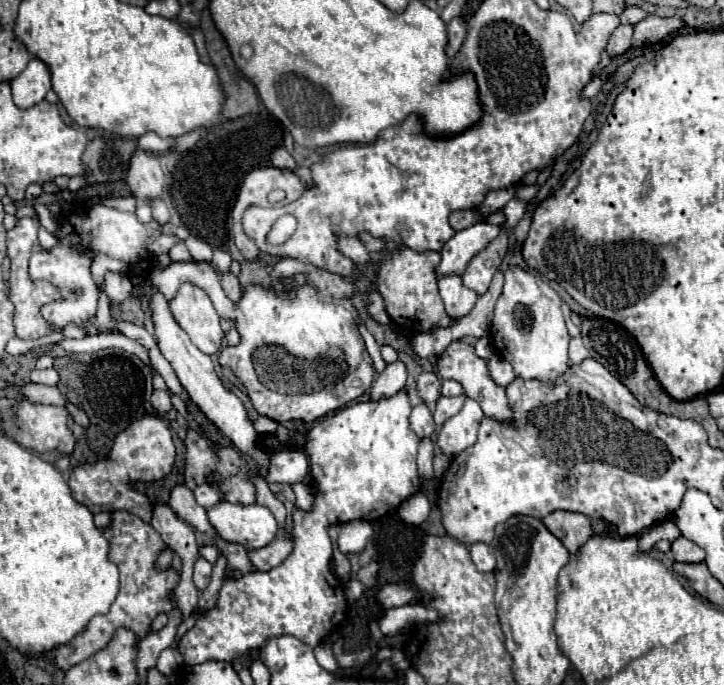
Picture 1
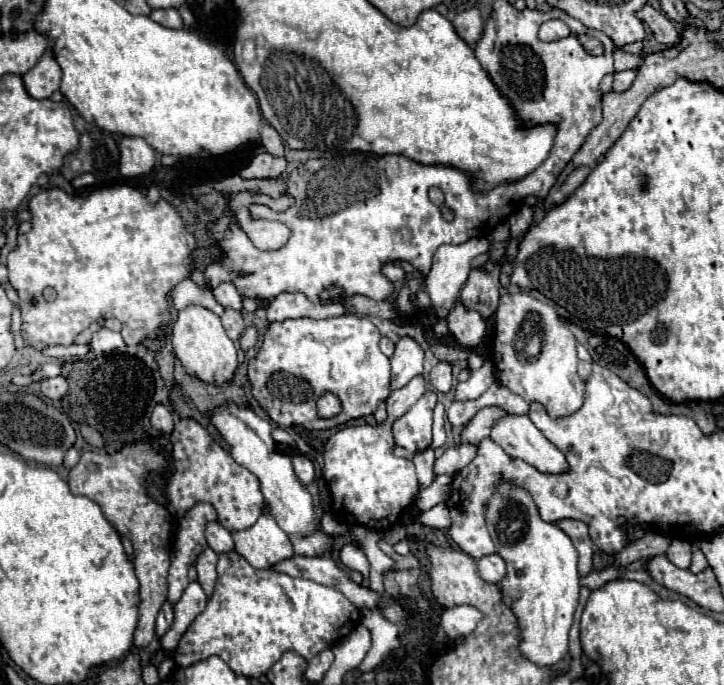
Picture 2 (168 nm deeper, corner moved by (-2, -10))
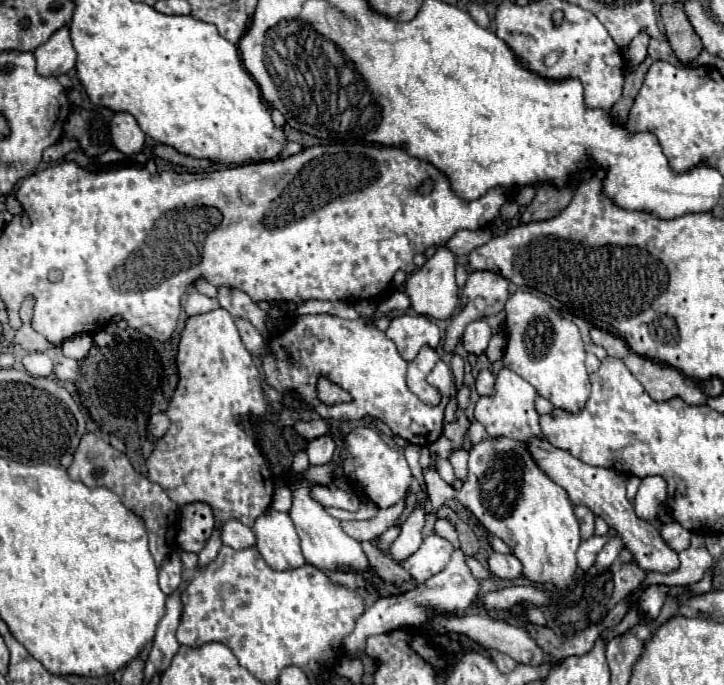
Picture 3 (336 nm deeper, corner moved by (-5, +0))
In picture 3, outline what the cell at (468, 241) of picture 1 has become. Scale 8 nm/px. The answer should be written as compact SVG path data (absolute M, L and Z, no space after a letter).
M440 246L436 254L416 274L408 278L406 294L410 296L416 314L436 320L448 320L454 316L458 308L458 284L454 278L454 270L456 270L456 254L450 248Z

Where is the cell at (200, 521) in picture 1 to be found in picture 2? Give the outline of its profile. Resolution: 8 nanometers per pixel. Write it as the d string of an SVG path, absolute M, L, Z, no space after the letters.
M211 522L207 528L205 528L205 538L207 538L207 544L217 552L217 554L223 554L223 552L229 552L235 548L235 542L233 542L233 536L227 528L223 528L219 522Z

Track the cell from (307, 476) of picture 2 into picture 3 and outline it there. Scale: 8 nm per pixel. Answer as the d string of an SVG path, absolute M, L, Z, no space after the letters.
M320 436L320 438L314 438L308 442L308 448L306 448L306 454L310 458L310 464L312 466L322 466L322 464L328 464L334 456L334 440L330 436Z

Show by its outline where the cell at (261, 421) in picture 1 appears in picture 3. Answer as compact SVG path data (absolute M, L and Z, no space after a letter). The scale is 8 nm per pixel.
M318 419L318 422L307 422L307 421L297 421L294 425L294 429L302 438L306 440L312 440L312 438L317 438L326 434L328 426L323 419Z

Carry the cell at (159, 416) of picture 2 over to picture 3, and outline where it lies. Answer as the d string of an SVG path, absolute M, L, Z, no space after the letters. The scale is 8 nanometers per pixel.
M158 412L150 418L150 424L148 424L150 432L156 436L156 438L162 438L166 434L166 430L170 428L170 420L166 416L166 412Z

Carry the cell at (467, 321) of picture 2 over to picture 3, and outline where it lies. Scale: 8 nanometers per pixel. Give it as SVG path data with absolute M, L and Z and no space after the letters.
M474 320L464 330L462 344L464 344L466 352L472 352L472 354L480 356L480 354L484 354L490 338L492 338L492 332L490 332L490 326L486 324L486 320Z

